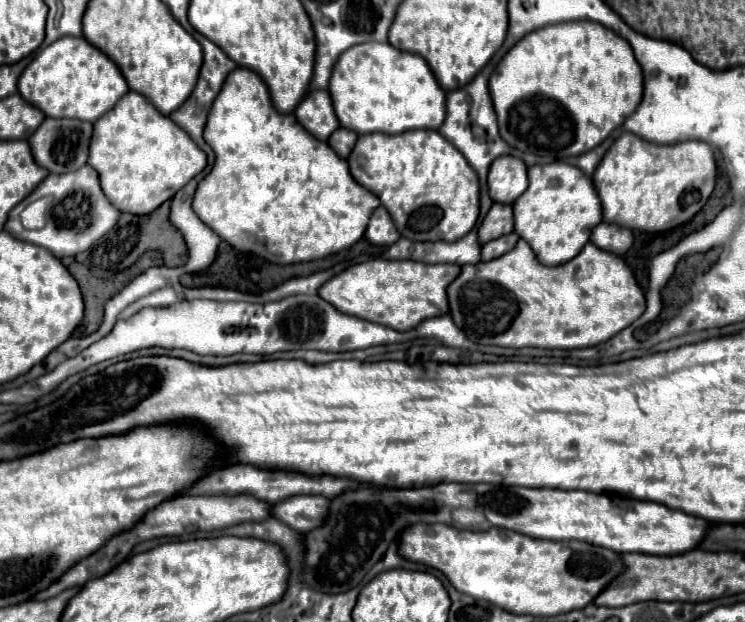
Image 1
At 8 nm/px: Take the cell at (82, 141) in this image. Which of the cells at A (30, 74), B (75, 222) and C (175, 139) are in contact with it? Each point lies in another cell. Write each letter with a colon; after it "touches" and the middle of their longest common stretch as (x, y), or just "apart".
A: touches (69, 118)
B: touches (67, 171)
C: touches (89, 143)

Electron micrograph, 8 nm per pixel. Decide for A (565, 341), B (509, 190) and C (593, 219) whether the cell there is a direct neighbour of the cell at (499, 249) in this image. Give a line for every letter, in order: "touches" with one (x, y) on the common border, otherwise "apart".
A: touches (500, 255)
B: apart
C: touches (503, 235)

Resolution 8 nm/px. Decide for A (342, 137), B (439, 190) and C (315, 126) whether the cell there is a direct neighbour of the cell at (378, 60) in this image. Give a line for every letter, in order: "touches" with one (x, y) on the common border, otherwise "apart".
A: touches (349, 129)
B: touches (397, 133)
C: touches (331, 108)

